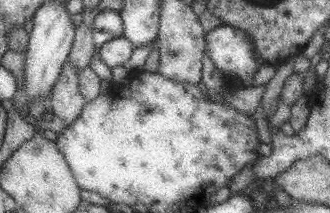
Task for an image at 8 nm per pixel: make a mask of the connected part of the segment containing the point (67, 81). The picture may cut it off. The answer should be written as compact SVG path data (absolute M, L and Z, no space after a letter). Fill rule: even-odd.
M66 60L56 83L49 94L47 104L52 108L52 115L64 122L64 126L72 124L86 102L77 88L78 70Z

